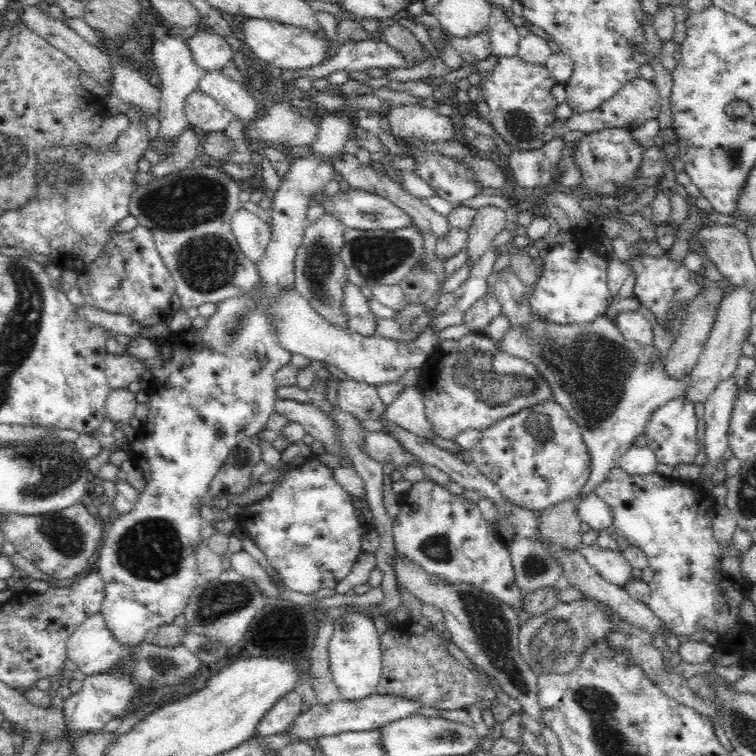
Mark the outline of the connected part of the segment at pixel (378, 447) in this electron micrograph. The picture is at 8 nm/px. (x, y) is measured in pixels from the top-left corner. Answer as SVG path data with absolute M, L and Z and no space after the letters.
M364 432L360 449L362 453L382 464L391 460L396 464L396 470L402 465L414 464L410 452L406 452L397 439L386 432Z

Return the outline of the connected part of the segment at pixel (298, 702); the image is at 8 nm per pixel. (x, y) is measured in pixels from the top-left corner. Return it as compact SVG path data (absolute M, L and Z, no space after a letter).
M292 690L286 696L282 696L282 700L278 700L270 708L270 712L266 712L266 716L260 720L256 734L270 737L288 730L303 713L302 697L302 693L297 690Z

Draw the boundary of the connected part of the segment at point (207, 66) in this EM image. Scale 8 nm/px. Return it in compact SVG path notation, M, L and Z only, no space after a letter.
M212 28L206 32L198 32L185 40L190 49L195 65L204 74L222 67L230 60L232 49L223 37Z

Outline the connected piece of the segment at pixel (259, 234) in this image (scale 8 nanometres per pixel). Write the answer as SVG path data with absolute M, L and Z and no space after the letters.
M238 209L231 218L231 231L244 256L255 265L264 258L271 236L270 227L256 214Z

